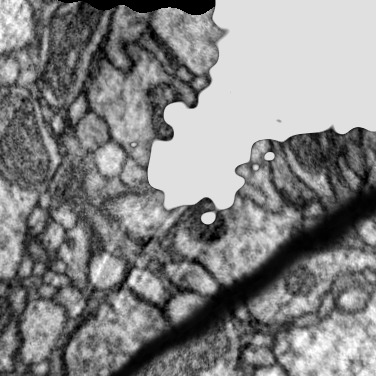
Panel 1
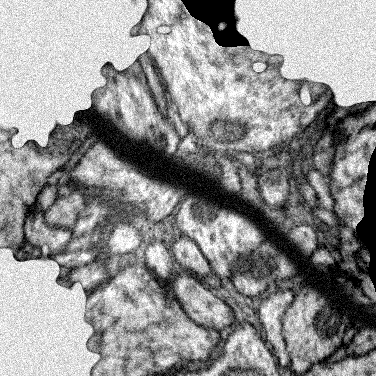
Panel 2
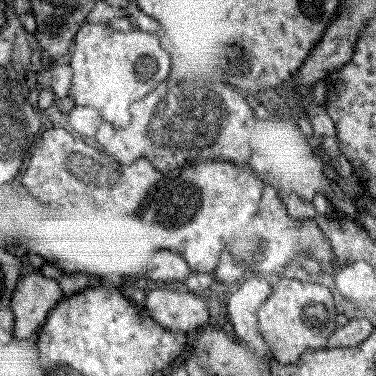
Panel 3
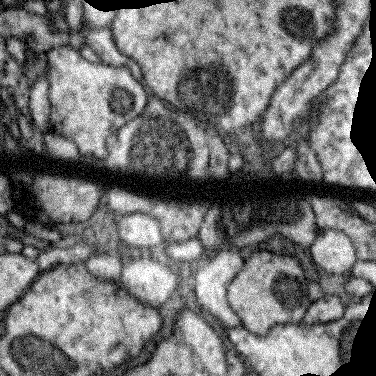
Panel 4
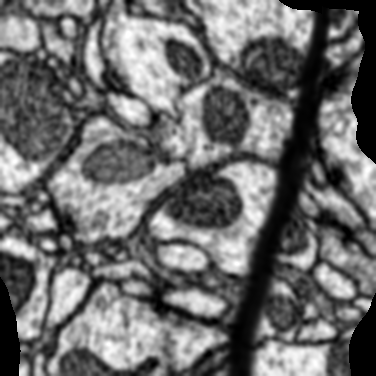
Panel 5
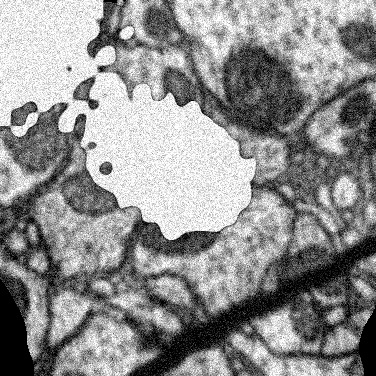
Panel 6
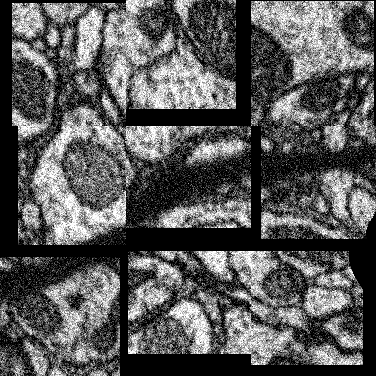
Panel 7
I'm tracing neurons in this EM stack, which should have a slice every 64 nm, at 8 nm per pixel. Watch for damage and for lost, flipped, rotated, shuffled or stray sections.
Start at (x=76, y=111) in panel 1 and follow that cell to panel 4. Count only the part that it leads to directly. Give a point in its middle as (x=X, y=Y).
(x=40, y=106)

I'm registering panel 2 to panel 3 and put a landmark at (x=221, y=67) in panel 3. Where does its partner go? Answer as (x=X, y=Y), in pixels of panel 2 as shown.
(x=224, y=137)

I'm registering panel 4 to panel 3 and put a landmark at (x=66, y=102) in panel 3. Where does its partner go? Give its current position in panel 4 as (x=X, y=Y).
(x=45, y=135)

